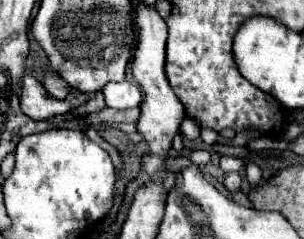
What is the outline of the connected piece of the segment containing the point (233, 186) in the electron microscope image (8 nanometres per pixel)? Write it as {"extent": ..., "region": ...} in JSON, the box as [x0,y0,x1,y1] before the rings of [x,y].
{"extent":[224,172,242,194],"region":[[[226,172],[226,174],[224,174],[224,188],[226,188],[230,194],[240,192],[240,186],[242,186],[240,174],[236,174],[236,172]]]}

